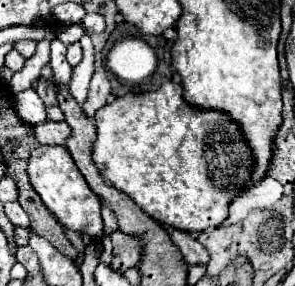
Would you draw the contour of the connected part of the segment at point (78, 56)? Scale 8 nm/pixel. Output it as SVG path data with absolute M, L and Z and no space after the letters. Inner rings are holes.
M76 42L76 44L70 44L70 46L68 46L66 60L68 60L68 64L70 64L72 68L80 64L80 60L82 60L82 48L80 48L80 42Z

